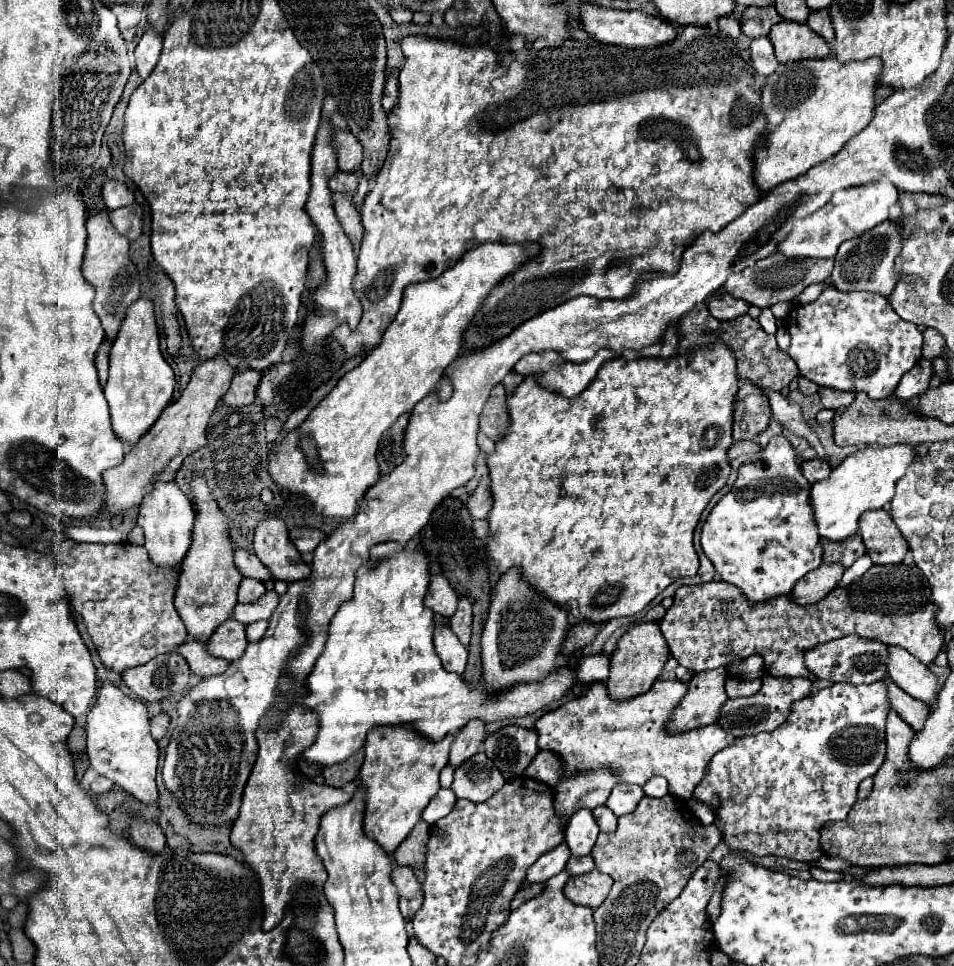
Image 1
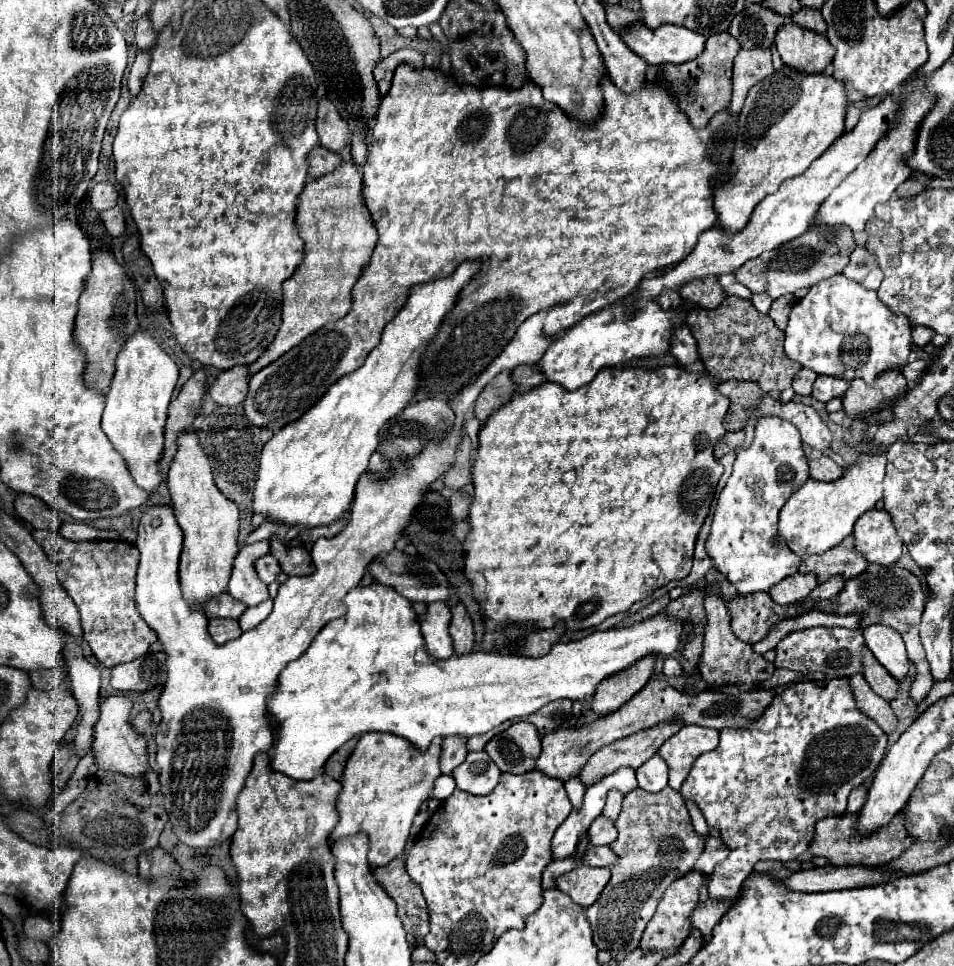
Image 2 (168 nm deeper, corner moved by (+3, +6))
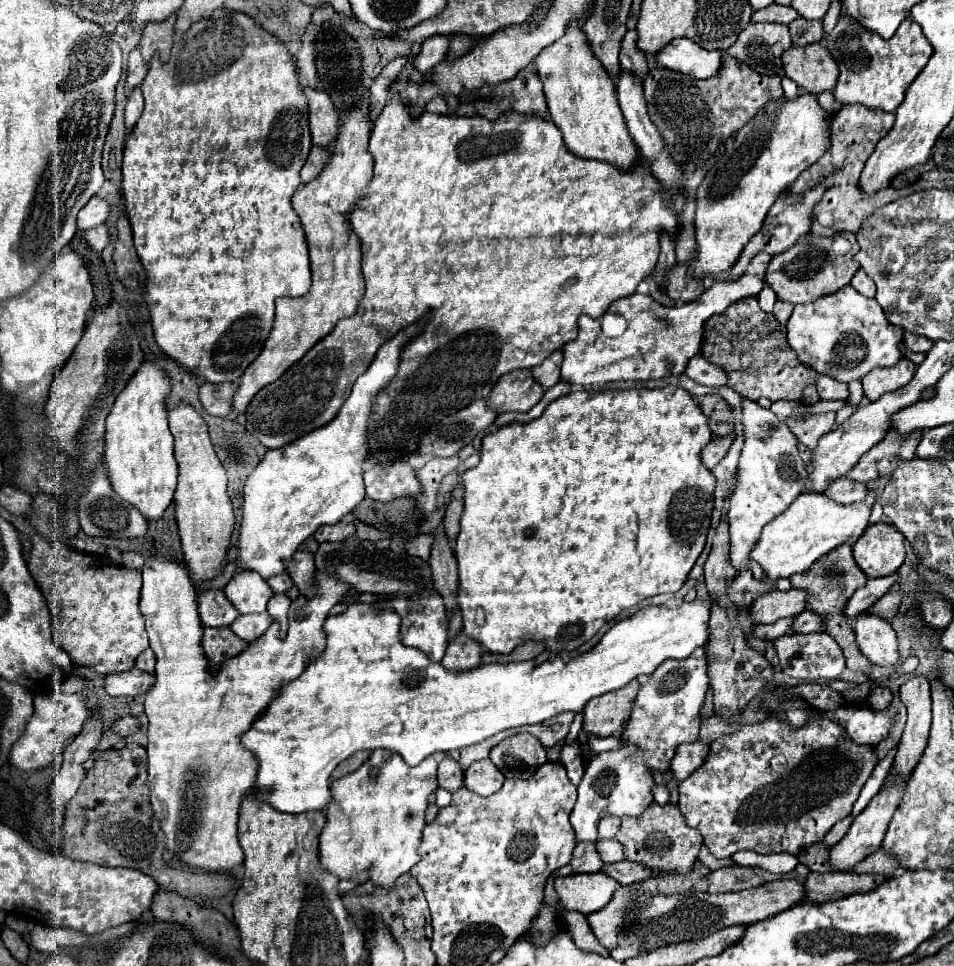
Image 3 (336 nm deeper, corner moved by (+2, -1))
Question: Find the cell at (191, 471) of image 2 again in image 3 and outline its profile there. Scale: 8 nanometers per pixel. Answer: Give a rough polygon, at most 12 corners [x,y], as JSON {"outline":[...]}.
{"outline":[[169,408],[175,516],[191,580],[225,568],[235,528],[205,420]]}

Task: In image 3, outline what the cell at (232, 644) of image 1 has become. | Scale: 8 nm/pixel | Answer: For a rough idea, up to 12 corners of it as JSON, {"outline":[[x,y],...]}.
{"outline":[[205,628],[201,646],[211,668],[249,644],[229,628]]}

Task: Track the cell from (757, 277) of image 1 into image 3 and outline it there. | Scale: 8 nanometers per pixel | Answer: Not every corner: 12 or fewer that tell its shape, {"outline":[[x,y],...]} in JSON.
{"outline":[[801,236],[771,260],[779,300],[813,302],[847,286],[859,264],[833,238]]}

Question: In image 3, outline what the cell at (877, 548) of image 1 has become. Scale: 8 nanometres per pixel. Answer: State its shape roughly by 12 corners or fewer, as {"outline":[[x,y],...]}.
{"outline":[[877,522],[853,556],[869,578],[891,576],[905,560],[905,538]]}

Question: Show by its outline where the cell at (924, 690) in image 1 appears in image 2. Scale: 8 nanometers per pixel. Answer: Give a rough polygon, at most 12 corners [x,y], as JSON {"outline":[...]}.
{"outline":[[886,625],[864,629],[868,649],[894,679],[910,669],[902,637]]}

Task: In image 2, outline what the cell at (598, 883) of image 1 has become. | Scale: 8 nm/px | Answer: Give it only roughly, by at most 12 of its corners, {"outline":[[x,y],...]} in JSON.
{"outline":[[576,867],[556,879],[572,901],[590,907],[610,869]]}

